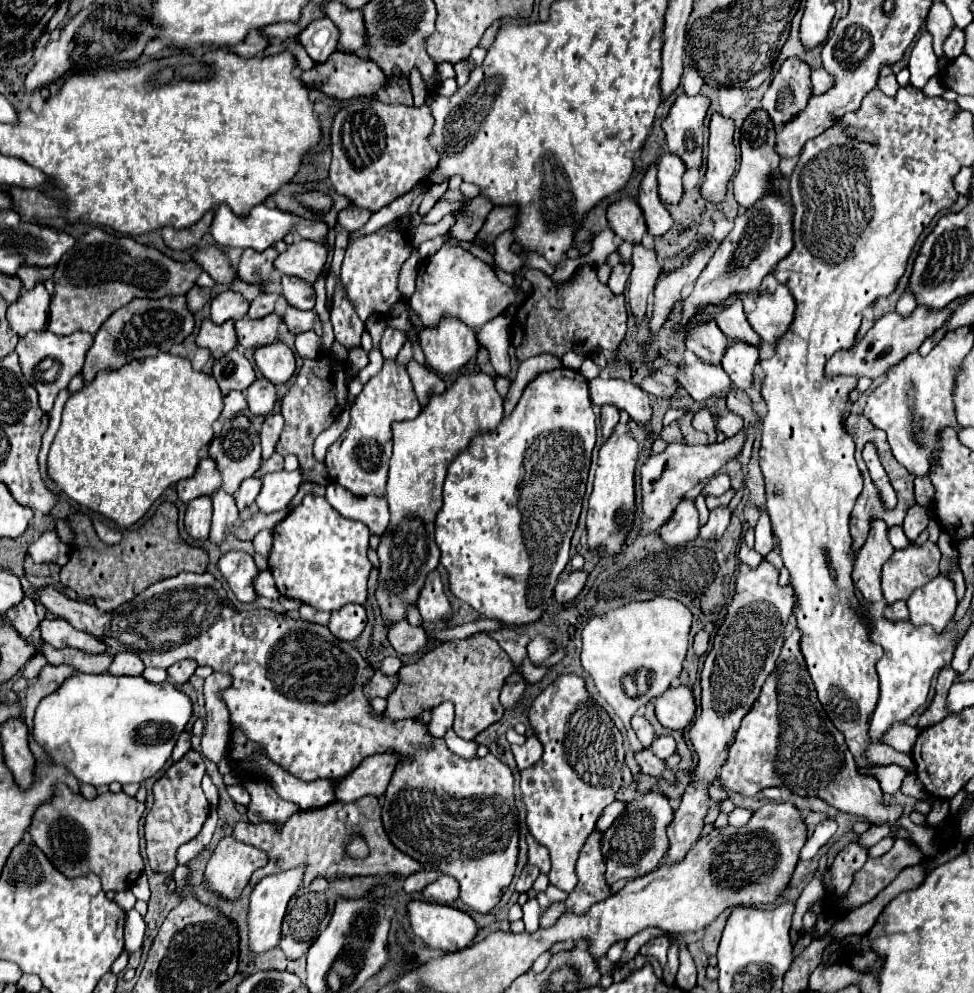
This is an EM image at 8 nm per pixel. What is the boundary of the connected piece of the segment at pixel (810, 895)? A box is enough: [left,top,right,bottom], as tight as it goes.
[790,856,828,946]

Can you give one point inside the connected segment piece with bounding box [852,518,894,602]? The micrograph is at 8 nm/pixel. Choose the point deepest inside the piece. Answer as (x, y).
(877, 549)

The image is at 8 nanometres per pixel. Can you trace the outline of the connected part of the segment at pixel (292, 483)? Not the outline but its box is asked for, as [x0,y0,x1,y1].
[256,470,302,514]

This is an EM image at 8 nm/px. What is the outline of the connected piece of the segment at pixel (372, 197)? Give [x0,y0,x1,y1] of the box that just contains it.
[330,92,440,212]

